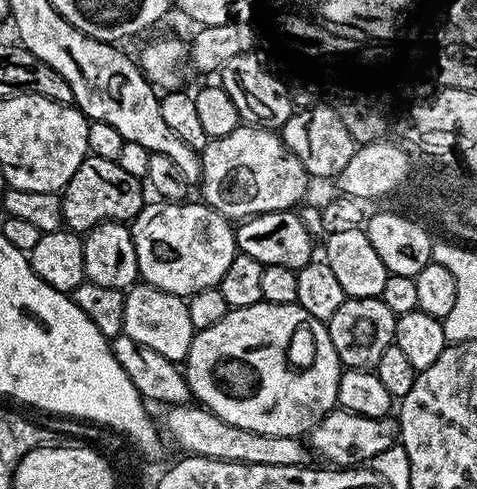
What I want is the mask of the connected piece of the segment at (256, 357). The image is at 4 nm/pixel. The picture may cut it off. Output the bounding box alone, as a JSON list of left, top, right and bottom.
[182,301,342,437]

